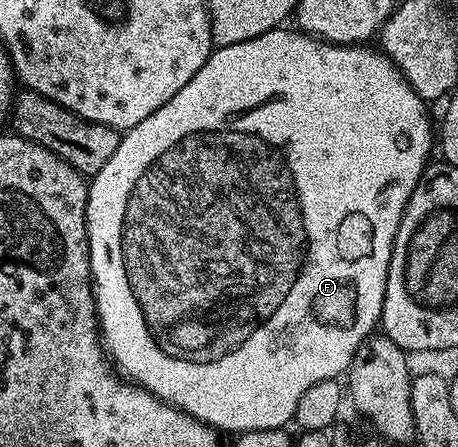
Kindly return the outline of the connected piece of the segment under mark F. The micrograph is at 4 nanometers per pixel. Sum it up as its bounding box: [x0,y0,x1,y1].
[86,28,434,431]

